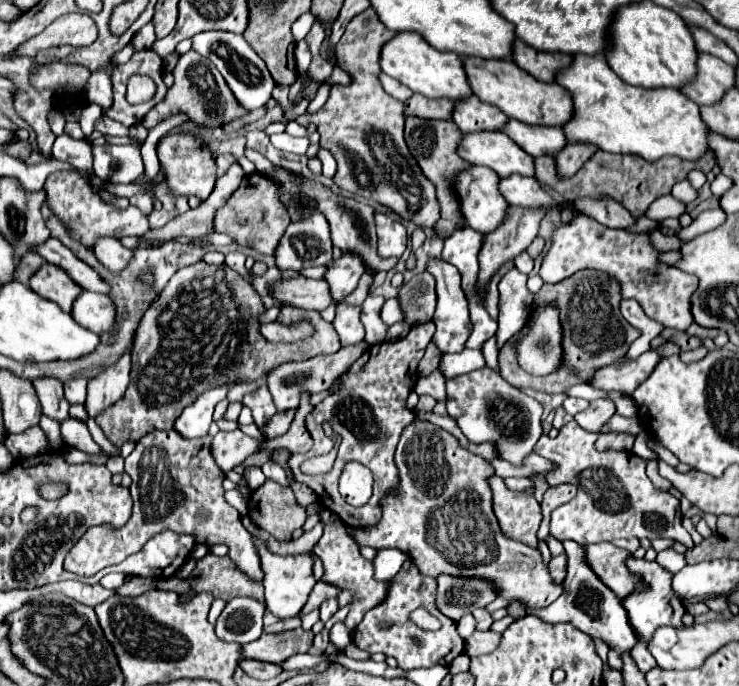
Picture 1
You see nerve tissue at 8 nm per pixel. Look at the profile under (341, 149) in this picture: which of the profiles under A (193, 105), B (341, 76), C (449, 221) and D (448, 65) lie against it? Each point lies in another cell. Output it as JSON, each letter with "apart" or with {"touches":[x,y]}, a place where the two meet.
{"A":"apart","B":{"touches":[348,74]},"C":{"touches":[422,172]},"D":{"touches":[382,50]}}

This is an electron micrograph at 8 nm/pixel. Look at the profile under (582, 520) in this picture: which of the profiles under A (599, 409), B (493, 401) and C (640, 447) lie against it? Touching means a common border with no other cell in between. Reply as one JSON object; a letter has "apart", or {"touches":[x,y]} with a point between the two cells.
{"A":{"touches":[582,428]},"B":{"touches":[537,441]},"C":{"touches":[639,455]}}

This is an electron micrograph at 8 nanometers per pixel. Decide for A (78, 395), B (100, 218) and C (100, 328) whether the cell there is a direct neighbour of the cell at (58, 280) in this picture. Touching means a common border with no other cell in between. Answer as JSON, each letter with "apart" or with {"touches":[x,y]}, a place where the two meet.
{"A":"apart","B":"apart","C":{"touches":[74,301]}}

